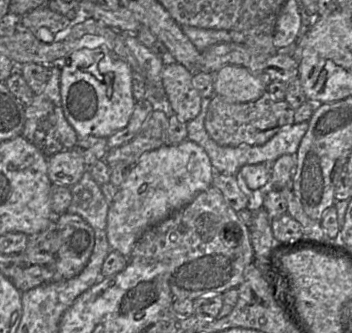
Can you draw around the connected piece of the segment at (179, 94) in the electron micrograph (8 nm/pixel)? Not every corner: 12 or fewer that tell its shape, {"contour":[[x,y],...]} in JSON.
{"contour":[[167,59],[162,84],[169,111],[188,122],[201,111],[194,72]]}

